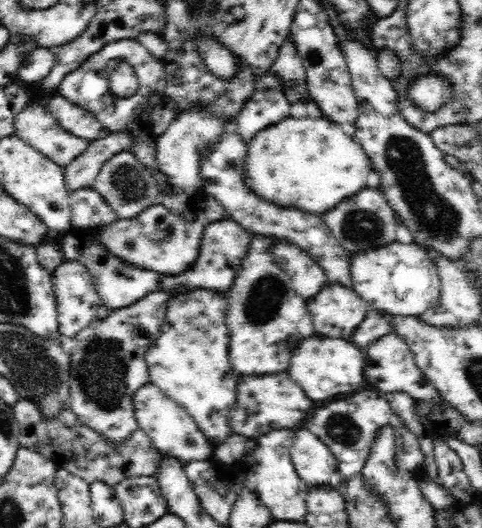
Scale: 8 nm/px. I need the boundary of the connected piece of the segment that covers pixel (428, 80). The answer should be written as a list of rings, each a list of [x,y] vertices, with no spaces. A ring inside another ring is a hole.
[[[421,74],[412,81],[407,97],[423,111],[436,111],[452,99],[452,88],[438,74]]]

